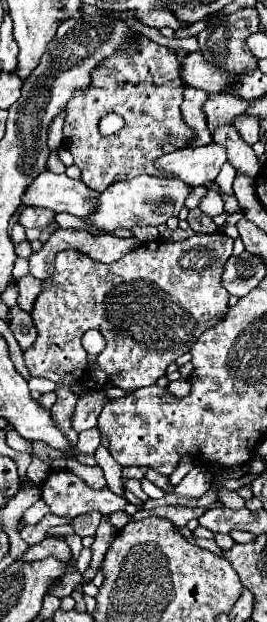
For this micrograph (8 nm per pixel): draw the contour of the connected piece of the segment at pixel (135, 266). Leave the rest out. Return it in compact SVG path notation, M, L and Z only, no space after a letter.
M222 231L212 235L190 235L180 243L150 241L142 243L136 251L110 265L98 263L74 249L66 249L56 255L54 275L42 283L42 293L36 299L32 311L38 337L32 347L24 351L24 361L32 377L46 377L50 381L60 383L60 389L56 391L58 399L50 411L53 421L60 425L60 429L64 429L64 435L68 435L72 443L78 437L78 433L74 433L72 429L72 411L76 405L76 395L70 393L68 387L72 383L82 381L82 375L88 367L88 353L80 343L82 335L88 329L98 329L102 335L106 335L106 349L98 355L98 367L108 377L114 377L114 383L118 387L126 391L136 391L140 387L154 385L166 373L166 367L170 363L174 363L180 355L188 353L196 339L224 317L230 295L222 285L222 271L224 263L232 255L232 243L234 241Z

